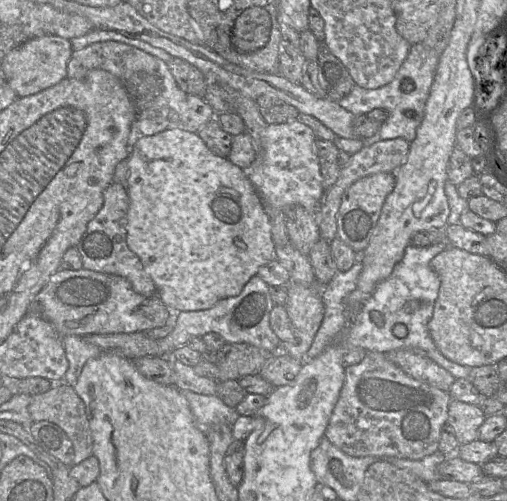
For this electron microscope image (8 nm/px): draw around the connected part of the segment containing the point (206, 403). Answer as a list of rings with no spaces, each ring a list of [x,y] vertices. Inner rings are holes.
[[[181,391],[192,412],[196,427],[205,435],[215,424],[233,426],[239,418],[235,408],[227,406],[217,395],[203,395],[191,391]]]

